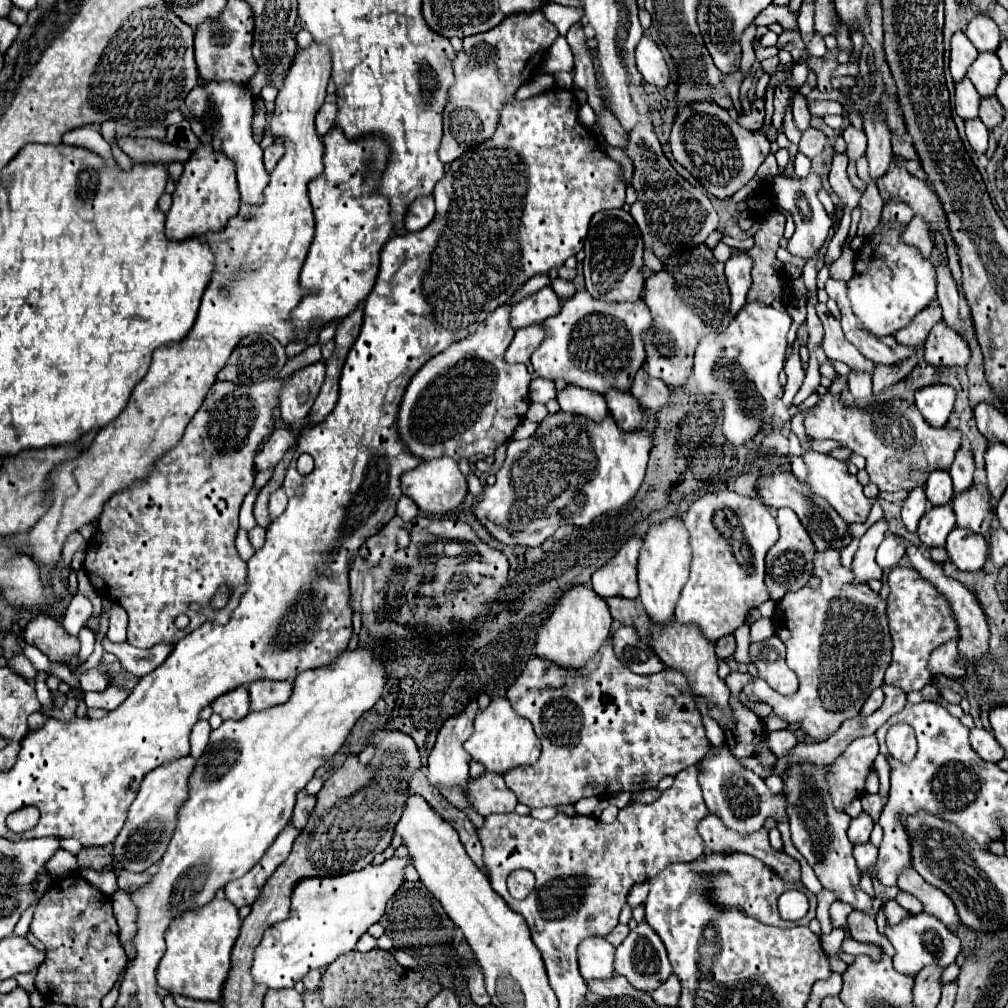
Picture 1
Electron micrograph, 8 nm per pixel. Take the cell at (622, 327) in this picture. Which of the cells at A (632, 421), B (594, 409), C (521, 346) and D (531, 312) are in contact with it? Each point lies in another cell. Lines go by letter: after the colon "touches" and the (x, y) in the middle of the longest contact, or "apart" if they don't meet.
A: touches (616, 388)
B: touches (585, 388)
C: touches (535, 350)
D: touches (554, 314)

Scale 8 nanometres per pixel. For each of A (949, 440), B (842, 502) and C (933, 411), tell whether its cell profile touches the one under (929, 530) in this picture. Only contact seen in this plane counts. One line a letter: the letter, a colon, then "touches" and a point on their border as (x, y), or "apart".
A: apart
B: apart
C: apart

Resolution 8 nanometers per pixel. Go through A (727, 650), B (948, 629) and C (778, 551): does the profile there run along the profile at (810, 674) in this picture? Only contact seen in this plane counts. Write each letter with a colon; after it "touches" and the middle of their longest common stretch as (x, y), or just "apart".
A: apart
B: touches (890, 640)
C: touches (791, 590)

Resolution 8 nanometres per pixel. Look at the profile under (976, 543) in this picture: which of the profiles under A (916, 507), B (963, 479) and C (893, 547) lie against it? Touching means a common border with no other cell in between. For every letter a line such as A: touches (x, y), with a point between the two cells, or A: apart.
A: apart
B: apart
C: apart

